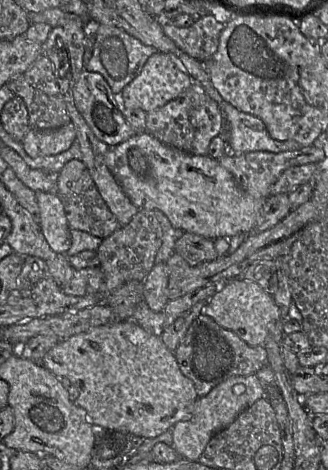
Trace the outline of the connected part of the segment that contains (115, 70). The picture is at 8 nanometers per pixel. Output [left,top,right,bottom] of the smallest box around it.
[83,24,156,97]

